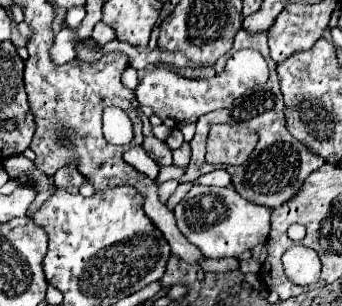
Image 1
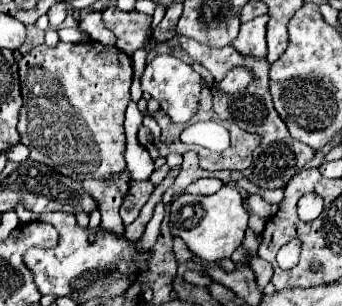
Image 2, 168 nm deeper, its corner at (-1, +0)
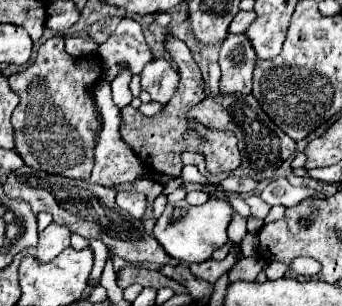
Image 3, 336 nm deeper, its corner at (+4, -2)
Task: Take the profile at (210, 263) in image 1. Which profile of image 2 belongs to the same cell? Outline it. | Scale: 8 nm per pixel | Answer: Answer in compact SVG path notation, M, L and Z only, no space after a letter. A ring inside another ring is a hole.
M173 236L173 250L175 250L177 264L189 264L189 260L195 256L179 236Z

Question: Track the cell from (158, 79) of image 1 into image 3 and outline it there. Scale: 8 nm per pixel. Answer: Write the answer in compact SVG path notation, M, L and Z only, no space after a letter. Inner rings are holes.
M158 58L144 66L144 70L140 72L140 80L142 80L142 90L146 90L152 96L152 100L168 104L178 88L180 76L178 70L168 60Z

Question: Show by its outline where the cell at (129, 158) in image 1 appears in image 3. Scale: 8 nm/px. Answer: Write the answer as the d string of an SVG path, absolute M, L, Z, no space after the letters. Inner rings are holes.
M123 68L120 76L112 82L112 96L114 96L114 104L118 108L124 108L132 102L133 96L130 91L131 72L128 68Z

